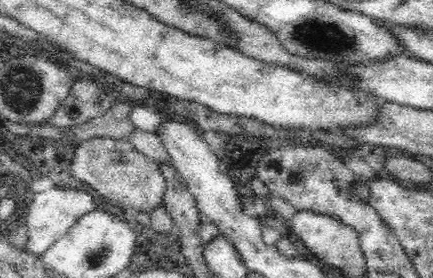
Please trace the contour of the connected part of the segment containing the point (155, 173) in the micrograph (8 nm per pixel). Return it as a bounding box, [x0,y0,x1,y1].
[71,137,167,213]

